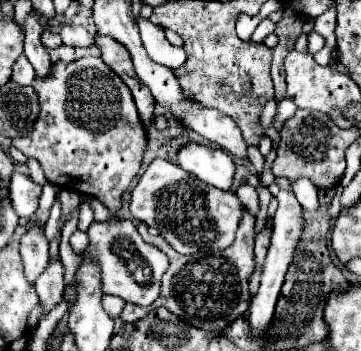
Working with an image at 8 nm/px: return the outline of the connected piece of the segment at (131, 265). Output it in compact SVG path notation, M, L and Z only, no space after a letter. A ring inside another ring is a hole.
M113 215L105 223L91 223L87 235L89 235L89 247L79 257L85 259L91 253L95 259L99 259L99 265L103 269L103 291L107 295L117 295L117 297L125 299L127 303L141 305L141 307L151 305L159 297L161 277L169 267L167 255L163 251L159 251L157 247L145 243L131 221L117 219ZM137 269L139 269L139 285L133 277L133 271L137 271Z

